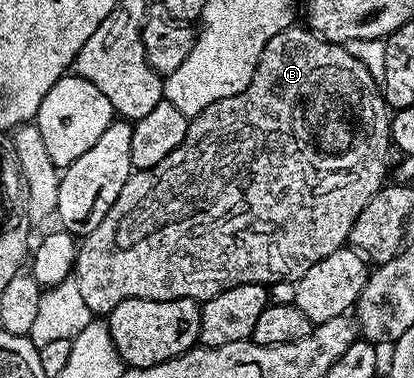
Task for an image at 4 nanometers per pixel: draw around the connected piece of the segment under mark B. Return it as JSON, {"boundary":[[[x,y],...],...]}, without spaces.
{"boundary":[[[292,24],[287,30],[277,32],[261,52],[253,80],[237,96],[229,96],[209,104],[196,118],[190,119],[185,132],[185,140],[161,164],[148,170],[135,170],[125,180],[121,196],[113,200],[113,208],[105,212],[105,220],[97,224],[92,234],[86,235],[78,243],[73,277],[85,304],[89,304],[92,315],[106,316],[121,300],[148,298],[158,302],[172,302],[178,298],[206,300],[225,292],[234,286],[244,286],[250,282],[270,284],[276,280],[297,280],[317,260],[325,260],[333,252],[344,249],[350,239],[351,229],[357,216],[369,204],[369,200],[385,184],[387,174],[387,150],[391,144],[391,116],[380,83],[375,82],[365,64],[351,56],[343,44],[321,38],[314,30],[303,24]]]}

